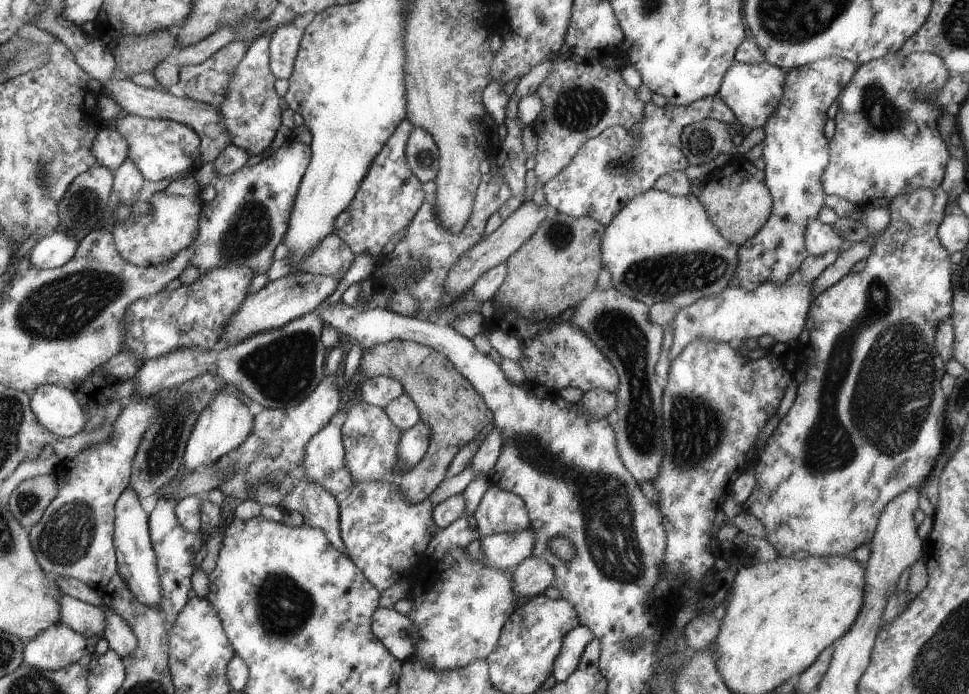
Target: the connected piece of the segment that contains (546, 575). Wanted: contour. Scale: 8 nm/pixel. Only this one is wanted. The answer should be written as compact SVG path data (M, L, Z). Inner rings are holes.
M531 555L513 573L514 592L521 601L540 596L553 585L554 576L554 569L546 560Z

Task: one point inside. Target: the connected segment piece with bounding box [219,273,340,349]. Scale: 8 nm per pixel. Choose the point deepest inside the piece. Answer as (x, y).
(281, 301)

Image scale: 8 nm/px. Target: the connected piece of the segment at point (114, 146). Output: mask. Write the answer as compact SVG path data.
M108 126L100 130L94 138L92 152L98 160L98 165L116 171L128 159L128 144L122 138L122 134L116 132L116 128Z

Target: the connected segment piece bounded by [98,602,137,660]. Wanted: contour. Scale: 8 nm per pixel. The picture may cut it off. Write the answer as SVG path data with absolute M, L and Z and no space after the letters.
M102 602L98 608L104 610L106 620L106 632L104 632L103 638L108 642L113 652L126 660L126 656L132 656L134 650L136 650L136 636L128 627L128 624L110 606L106 606Z

